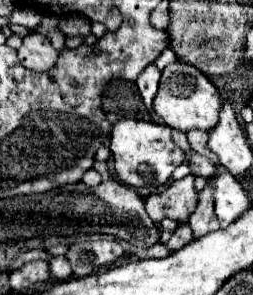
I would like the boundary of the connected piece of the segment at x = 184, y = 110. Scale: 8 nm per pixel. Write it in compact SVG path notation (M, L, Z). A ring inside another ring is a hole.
M173 62L163 68L159 92L153 102L153 110L165 126L169 126L171 130L179 130L179 132L211 130L215 122L219 120L219 106L221 106L219 90L199 70L183 62Z

